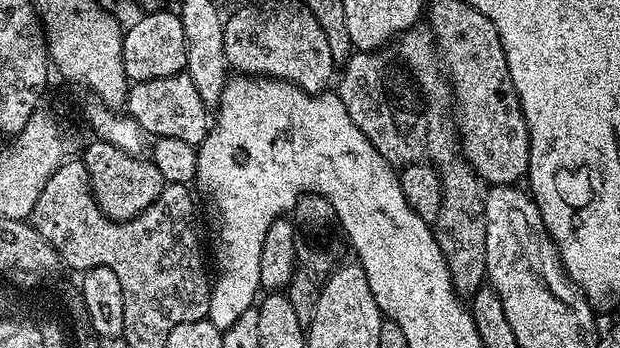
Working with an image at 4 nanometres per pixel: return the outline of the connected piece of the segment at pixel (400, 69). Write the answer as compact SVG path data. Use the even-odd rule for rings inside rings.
M418 24L404 30L396 40L380 50L354 52L343 63L335 82L335 93L340 98L347 116L353 124L371 140L371 144L394 167L410 166L413 162L428 162L437 169L443 184L443 204L439 216L431 224L433 238L443 252L451 284L458 296L471 296L479 287L486 285L485 265L487 264L487 216L485 205L489 190L487 183L473 171L469 161L461 155L459 130L451 111L455 106L453 87L443 73L433 31L428 25Z

